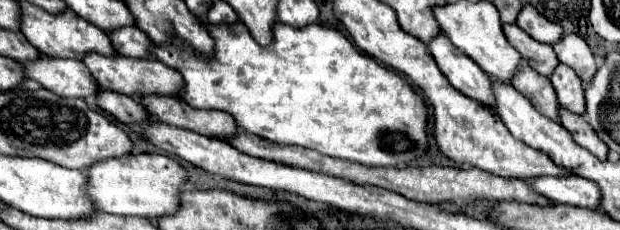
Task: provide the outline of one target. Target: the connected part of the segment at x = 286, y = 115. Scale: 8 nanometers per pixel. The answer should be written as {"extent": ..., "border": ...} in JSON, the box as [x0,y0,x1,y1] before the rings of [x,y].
{"extent":[153,22,429,168],"border":[[[243,22],[207,28],[215,40],[215,54],[209,60],[193,56],[191,50],[177,42],[169,46],[153,46],[157,60],[177,68],[183,74],[185,88],[181,96],[193,108],[225,110],[235,118],[237,126],[265,140],[313,148],[319,154],[365,166],[403,168],[411,160],[427,154],[429,110],[423,96],[415,92],[395,70],[381,66],[371,56],[359,52],[343,32],[325,28],[321,24],[293,28],[277,22],[273,28],[273,44],[263,48],[253,40]]]}

